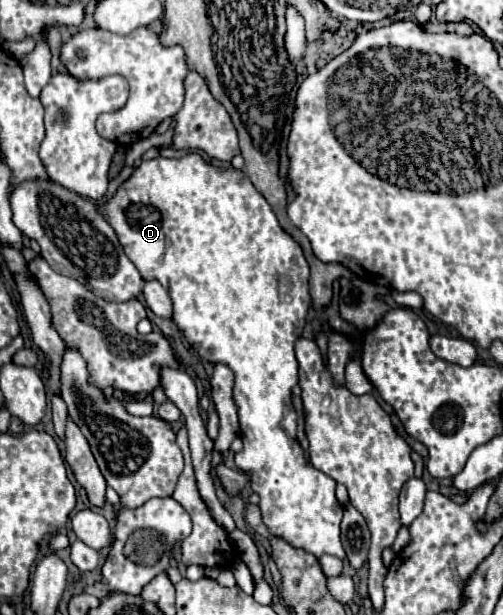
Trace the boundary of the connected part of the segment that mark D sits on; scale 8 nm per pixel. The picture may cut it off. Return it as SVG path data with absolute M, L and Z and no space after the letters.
M187 153L187 155L177 157L177 159L157 157L157 159L143 161L139 167L135 167L133 175L115 191L115 195L111 199L93 201L93 205L107 219L107 223L115 229L115 233L119 237L119 243L123 245L127 257L133 261L133 265L139 269L139 273L145 277L145 281L147 279L157 279L167 289L169 297L173 301L173 321L181 329L181 333L185 335L185 339L191 343L191 347L197 352L199 357L207 359L207 361L213 361L213 363L225 363L235 373L233 401L235 401L235 405L239 409L241 439L243 439L243 445L245 445L243 451L235 455L235 465L239 469L243 469L243 471L251 471L253 473L251 487L261 497L259 507L261 507L261 513L263 513L263 523L269 527L269 531L273 535L285 539L287 543L291 543L295 547L303 547L305 551L313 553L315 557L321 557L321 555L329 553L329 555L335 555L335 557L343 559L345 551L343 551L343 545L339 541L343 507L335 499L335 481L305 461L303 449L301 449L301 445L295 439L297 415L295 415L293 405L291 405L291 389L297 385L297 359L295 359L295 353L293 353L293 343L295 343L295 339L301 335L301 331L305 327L305 317L307 317L307 311L309 311L309 305L311 305L311 295L309 295L309 287L307 287L309 265L307 265L307 261L303 257L301 247L279 225L275 213L271 211L271 205L255 189L255 185L249 181L249 177L243 171L237 171L237 169L227 169L227 171L215 169L213 165L205 163L199 153Z

